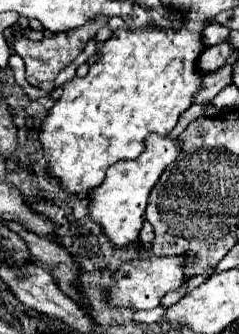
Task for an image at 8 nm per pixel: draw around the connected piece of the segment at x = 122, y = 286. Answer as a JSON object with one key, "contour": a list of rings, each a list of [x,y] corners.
{"contour":[[[183,254],[183,256],[153,256],[153,258],[139,258],[139,260],[127,262],[125,272],[121,268],[115,274],[117,282],[111,288],[109,302],[113,306],[129,306],[133,310],[147,310],[147,308],[159,306],[161,298],[167,292],[183,286],[187,260],[189,260],[189,254]]]}

